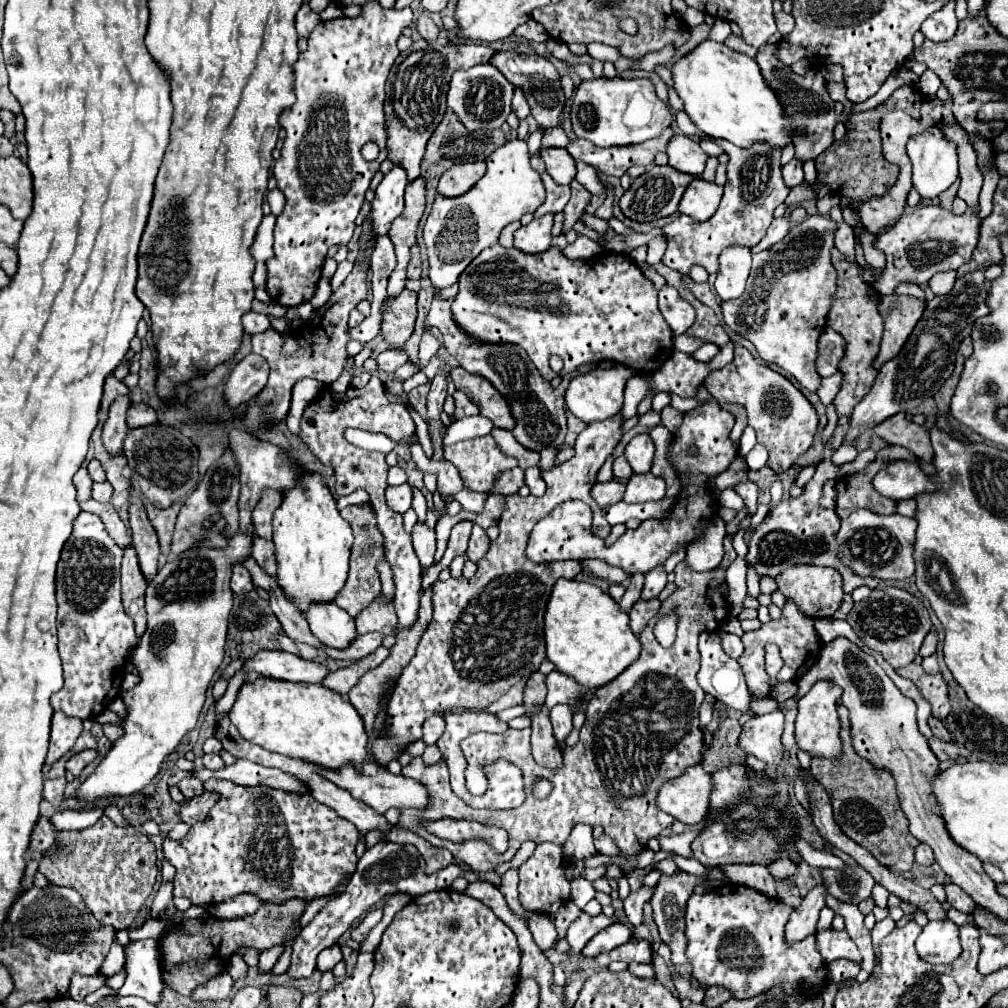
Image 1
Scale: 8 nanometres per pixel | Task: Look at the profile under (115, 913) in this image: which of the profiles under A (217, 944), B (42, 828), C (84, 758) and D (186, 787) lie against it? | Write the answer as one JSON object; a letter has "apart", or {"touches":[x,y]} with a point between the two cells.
{"A":"apart","B":{"touches":[53,843]},"C":"apart","D":"apart"}

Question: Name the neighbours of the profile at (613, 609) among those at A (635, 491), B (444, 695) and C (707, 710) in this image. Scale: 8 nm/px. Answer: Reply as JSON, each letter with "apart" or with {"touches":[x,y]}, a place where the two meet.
{"A":"apart","B":{"touches":[545,610]},"C":"apart"}

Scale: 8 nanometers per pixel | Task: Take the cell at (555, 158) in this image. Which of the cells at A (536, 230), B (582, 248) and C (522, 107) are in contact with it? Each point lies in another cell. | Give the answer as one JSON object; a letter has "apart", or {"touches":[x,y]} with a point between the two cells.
{"A":"apart","B":"apart","C":"apart"}

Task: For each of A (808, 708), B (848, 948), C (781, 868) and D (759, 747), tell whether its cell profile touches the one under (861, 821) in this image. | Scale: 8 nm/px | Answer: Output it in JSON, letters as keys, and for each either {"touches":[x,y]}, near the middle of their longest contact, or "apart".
{"A":{"touches":[839,738]},"B":"apart","C":"apart","D":"apart"}

